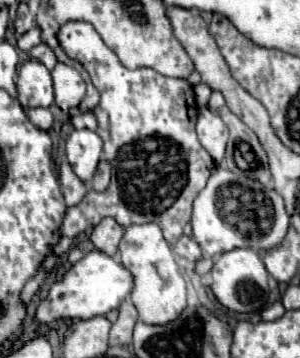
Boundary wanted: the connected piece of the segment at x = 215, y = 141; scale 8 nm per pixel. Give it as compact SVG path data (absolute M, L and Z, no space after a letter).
M207 106L199 108L199 114L197 114L197 136L199 136L201 146L211 154L211 158L217 164L221 164L221 160L225 156L229 130L227 130L227 124L221 120L221 116L217 116L215 112L207 110Z

